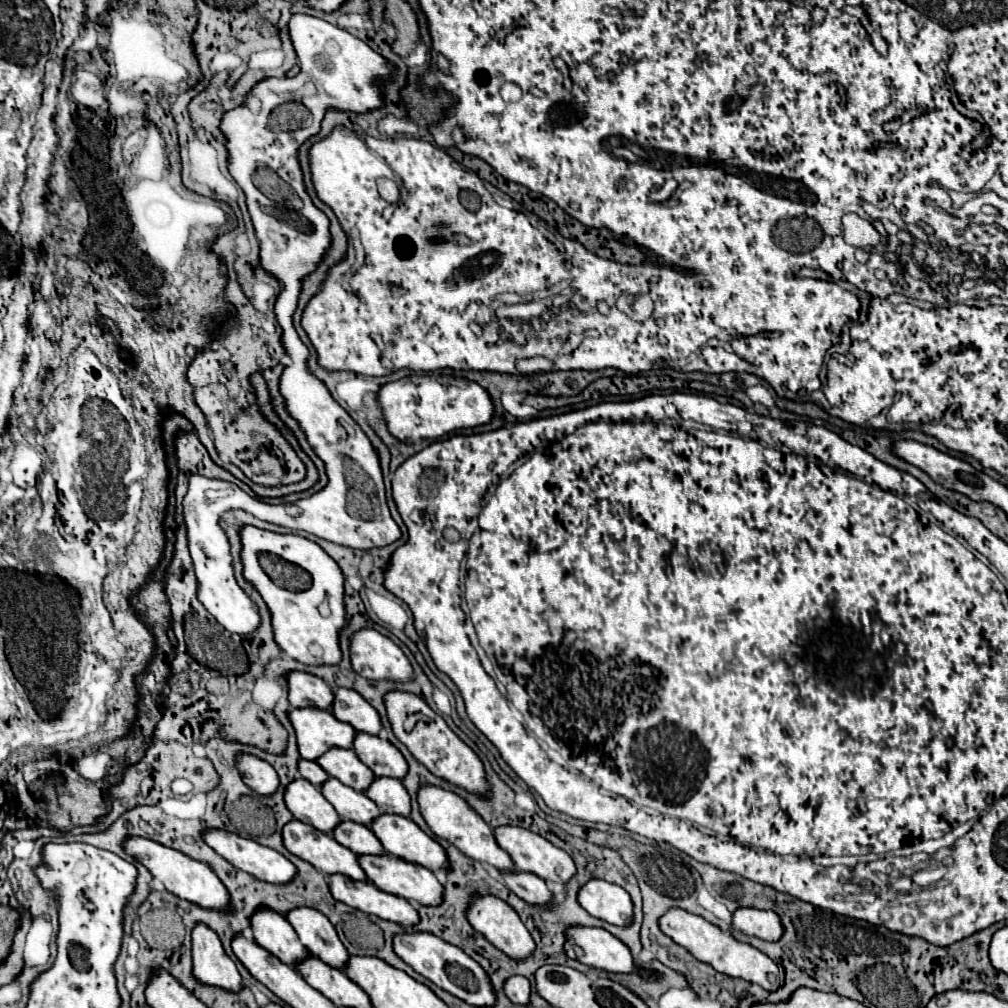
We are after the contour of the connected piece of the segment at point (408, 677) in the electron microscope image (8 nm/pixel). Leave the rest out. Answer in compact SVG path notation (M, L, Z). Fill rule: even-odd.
M361 629L361 631L357 631L357 633L351 637L351 663L353 663L353 669L355 669L361 677L371 679L371 681L387 679L387 681L407 683L407 681L413 681L413 679L415 679L413 667L411 667L411 663L409 663L407 655L401 651L401 647L395 645L389 637L377 633L375 629Z

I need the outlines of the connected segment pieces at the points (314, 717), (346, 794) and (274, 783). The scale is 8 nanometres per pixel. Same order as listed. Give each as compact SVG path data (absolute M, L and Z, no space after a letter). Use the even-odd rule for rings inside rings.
M291 709L289 719L297 733L297 745L303 759L317 761L333 747L353 749L353 737L357 731L351 725L337 721L323 709Z
M329 779L321 787L321 791L323 797L335 807L339 817L345 821L355 821L369 827L381 815L379 807L365 793L359 793L337 779Z
M239 755L237 761L239 761L237 767L243 775L245 785L251 787L255 793L263 797L271 797L277 791L279 777L269 763L257 759L255 755Z

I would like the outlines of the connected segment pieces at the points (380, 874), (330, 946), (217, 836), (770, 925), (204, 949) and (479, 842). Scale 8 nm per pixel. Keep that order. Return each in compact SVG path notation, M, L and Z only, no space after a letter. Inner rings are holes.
M391 855L359 857L359 863L365 869L367 879L375 887L379 887L381 891L397 895L397 897L403 897L403 899L409 899L411 903L417 903L417 905L433 905L433 907L441 905L443 885L437 881L433 871L429 871L429 869L425 869L421 865L415 865L415 863L407 863L407 861L397 859L397 857L391 857Z
M299 907L287 913L287 921L297 931L301 943L309 949L311 955L339 971L345 969L349 953L341 943L335 927L323 913L319 913L317 909Z
M205 831L203 839L209 847L213 847L221 857L225 857L233 867L257 877L259 881L271 883L271 885L287 885L297 877L297 867L285 859L281 853L277 853L275 849L269 849L265 845L259 845L253 839L243 839L239 835L227 833L227 831Z
M739 907L731 915L731 925L751 937L763 939L763 941L779 941L785 927L781 925L781 919L771 909L755 909L755 907Z
M195 925L193 929L193 977L201 985L221 987L231 993L243 989L243 979L235 963L223 951L223 945L207 925Z
M423 785L419 789L419 807L421 813L427 821L427 825L431 827L431 831L441 837L447 839L449 843L453 843L461 853L465 853L467 857L479 861L479 863L487 863L489 867L497 869L497 871L507 871L507 873L515 873L517 867L513 863L513 859L497 845L495 835L491 831L491 827L467 805L465 799L461 799L459 795L433 787L433 785Z

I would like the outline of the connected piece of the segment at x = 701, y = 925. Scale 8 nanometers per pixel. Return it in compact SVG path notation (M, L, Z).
M671 909L661 917L659 925L661 925L661 931L665 935L669 935L677 945L685 947L695 959L711 965L719 973L725 973L729 977L745 979L749 983L761 985L767 991L779 989L781 981L785 979L785 971L781 969L781 965L771 961L765 953L761 953L759 949L755 949L755 947L751 947L747 943L739 943L729 933L723 933L717 925L711 925L709 921L705 921L699 915L687 913L683 909Z

